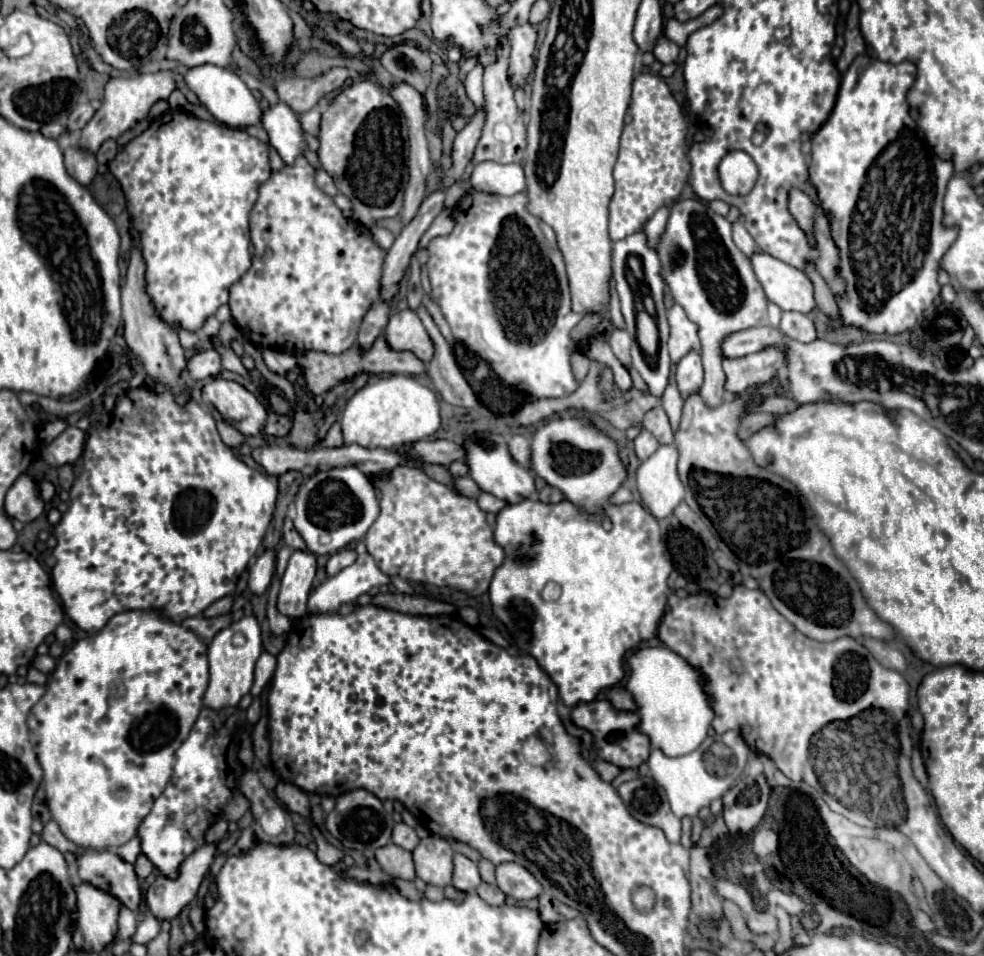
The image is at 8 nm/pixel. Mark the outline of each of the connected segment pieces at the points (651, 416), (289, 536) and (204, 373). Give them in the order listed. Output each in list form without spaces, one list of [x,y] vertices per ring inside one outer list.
[[[656,405],[654,409],[650,409],[644,415],[642,427],[648,429],[658,439],[658,443],[662,443],[662,445],[674,445],[674,433],[672,433],[670,421],[668,421],[668,415],[666,415],[666,411],[660,405]]]
[[[284,519],[282,525],[282,539],[286,541],[286,545],[290,545],[292,549],[304,549],[306,551],[306,543],[300,537],[300,533],[294,529],[294,523],[290,519]]]
[[[216,347],[200,351],[188,361],[188,375],[196,381],[216,377],[220,373],[220,361],[222,359],[220,359],[220,353]]]

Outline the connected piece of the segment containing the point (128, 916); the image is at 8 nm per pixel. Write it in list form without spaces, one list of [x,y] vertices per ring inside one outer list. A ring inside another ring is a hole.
[[[120,907],[120,917],[118,917],[118,937],[120,939],[130,939],[136,931],[136,913],[128,907]]]

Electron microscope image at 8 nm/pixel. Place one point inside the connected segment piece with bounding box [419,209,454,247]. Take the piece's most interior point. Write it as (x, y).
(443, 224)

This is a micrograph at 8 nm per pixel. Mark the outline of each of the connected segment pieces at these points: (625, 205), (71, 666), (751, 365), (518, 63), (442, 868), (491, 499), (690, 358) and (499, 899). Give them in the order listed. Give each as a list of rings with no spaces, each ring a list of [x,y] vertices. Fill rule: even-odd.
[[[636,73],[628,111],[632,121],[622,131],[620,153],[614,165],[616,189],[610,199],[608,223],[612,241],[620,241],[632,233],[642,231],[644,223],[660,207],[676,203],[690,175],[686,119],[664,79],[650,77],[648,73]]]
[[[130,609],[130,611],[116,613],[106,623],[106,627],[100,631],[100,635],[96,633],[96,635],[80,639],[74,647],[70,647],[58,659],[58,665],[56,665],[54,673],[50,673],[50,679],[46,683],[44,697],[32,707],[28,725],[30,725],[32,747],[36,749],[38,761],[44,771],[44,789],[46,789],[46,797],[48,797],[48,807],[52,811],[54,821],[60,825],[62,833],[72,843],[76,843],[78,847],[84,847],[84,849],[100,851],[106,847],[124,845],[126,841],[130,841],[136,835],[136,825],[140,825],[140,817],[144,817],[144,813],[148,813],[148,805],[152,805],[152,801],[156,797],[160,797],[160,793],[164,791],[164,785],[168,785],[168,777],[172,777],[174,753],[186,741],[186,737],[192,731],[192,725],[196,723],[198,713],[202,709],[202,699],[204,699],[204,693],[208,687],[208,651],[206,649],[208,649],[208,643],[204,639],[200,639],[194,631],[186,629],[184,625],[166,619],[160,609]],[[116,679],[124,681],[126,695],[120,701],[108,703],[108,685]],[[120,787],[124,789],[124,795],[116,797],[116,789],[120,789]]]
[[[764,349],[764,353],[752,353],[738,359],[724,359],[724,389],[738,395],[756,383],[764,383],[776,377],[782,365],[784,357],[780,357],[776,349]]]
[[[530,23],[512,27],[506,31],[510,41],[510,63],[508,63],[508,81],[512,89],[522,89],[528,83],[530,71],[534,69],[534,49],[536,49],[536,27]]]
[[[430,835],[426,839],[420,839],[416,849],[412,851],[416,875],[424,883],[432,883],[436,887],[446,887],[452,881],[452,857],[454,851],[450,843],[442,837]]]
[[[480,493],[480,497],[476,501],[478,501],[478,507],[484,513],[498,513],[506,505],[506,501],[502,501],[502,499],[494,497],[494,495],[488,495],[488,493]]]
[[[688,351],[680,363],[676,365],[676,381],[678,389],[682,391],[684,397],[700,389],[702,385],[702,359],[698,351]]]
[[[488,883],[478,885],[478,895],[490,905],[504,905],[504,899],[506,899],[506,895],[498,889],[498,885],[488,885]]]

